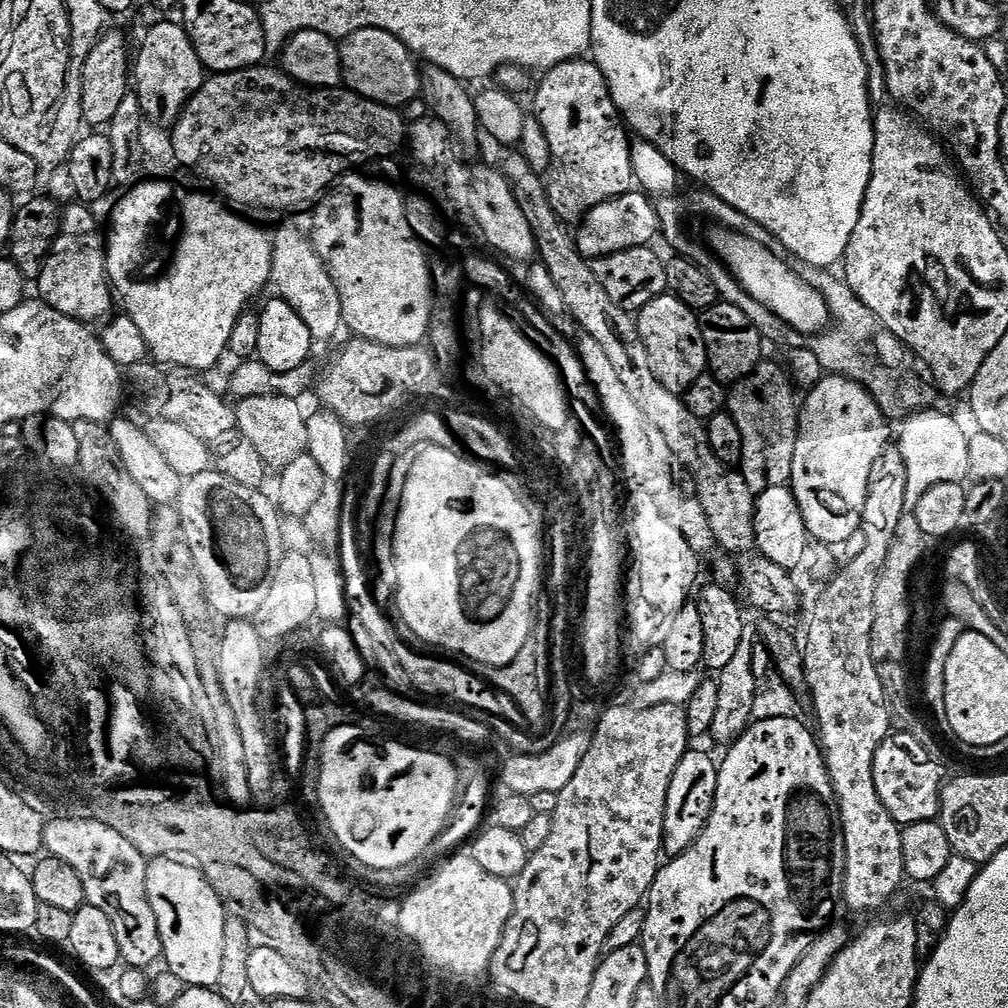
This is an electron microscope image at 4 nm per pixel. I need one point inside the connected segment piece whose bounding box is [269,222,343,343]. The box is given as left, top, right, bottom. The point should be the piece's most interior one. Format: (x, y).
(299, 277)

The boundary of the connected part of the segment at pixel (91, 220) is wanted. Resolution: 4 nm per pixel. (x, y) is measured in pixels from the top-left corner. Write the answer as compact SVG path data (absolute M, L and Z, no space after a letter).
M73 205L63 213L60 234L36 281L37 295L43 303L66 314L66 318L74 318L79 324L96 326L99 320L107 321L113 315L114 293L105 266L106 238L102 228L100 232L98 222L91 213L93 211L85 205Z

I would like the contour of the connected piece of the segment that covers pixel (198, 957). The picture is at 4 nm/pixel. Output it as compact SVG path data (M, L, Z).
M154 860L149 863L146 870L146 894L150 902L150 910L154 912L154 922L158 926L158 934L160 935L160 950L162 953L162 960L167 971L173 972L179 980L181 980L188 988L207 988L209 990L215 989L221 977L222 967L222 952L223 952L223 926L226 910L216 896L216 891L212 889L206 882L206 878L199 872L197 868L191 868L185 864L180 864L177 860Z

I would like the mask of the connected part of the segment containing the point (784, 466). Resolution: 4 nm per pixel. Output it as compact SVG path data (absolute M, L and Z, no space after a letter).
M761 363L751 374L743 377L735 385L732 397L728 400L727 411L741 432L741 458L738 471L746 478L746 486L754 494L771 488L783 488L792 479L792 463L796 449L796 429L798 427L798 396L792 393L793 381L789 373L776 364Z

